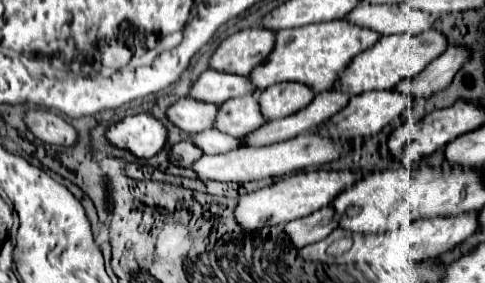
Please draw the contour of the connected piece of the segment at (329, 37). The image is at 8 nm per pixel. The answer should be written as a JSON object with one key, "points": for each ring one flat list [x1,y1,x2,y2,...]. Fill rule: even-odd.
{"points":[[341,19,321,25,305,25,301,29,277,31,273,51,261,65,257,65,249,73,249,83,253,85,253,93,261,93,269,85,283,81,303,83,309,85,309,89,313,89,315,93,321,93,329,89,333,81,337,81,343,67,347,67,355,55,369,49,377,39,379,39,377,33,357,25,349,25]]}

